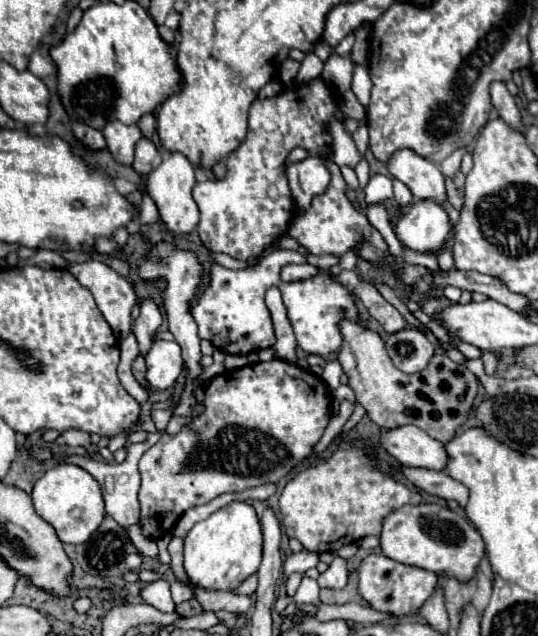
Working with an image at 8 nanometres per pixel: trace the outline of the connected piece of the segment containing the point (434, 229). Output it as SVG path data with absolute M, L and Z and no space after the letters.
M419 200L411 204L409 212L401 214L393 232L403 248L419 254L435 254L443 246L449 228L445 208L431 200Z

